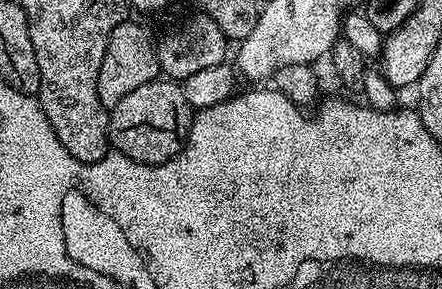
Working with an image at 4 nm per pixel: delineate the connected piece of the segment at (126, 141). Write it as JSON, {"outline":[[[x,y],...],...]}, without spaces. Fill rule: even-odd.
{"outline":[[[156,79],[145,83],[145,87],[137,87],[137,91],[129,91],[129,95],[121,99],[121,103],[117,103],[109,110],[107,136],[114,152],[123,153],[129,159],[141,162],[142,165],[160,165],[170,157],[176,157],[183,150],[192,120],[193,110],[189,99],[185,99],[182,84],[174,79]]]}

